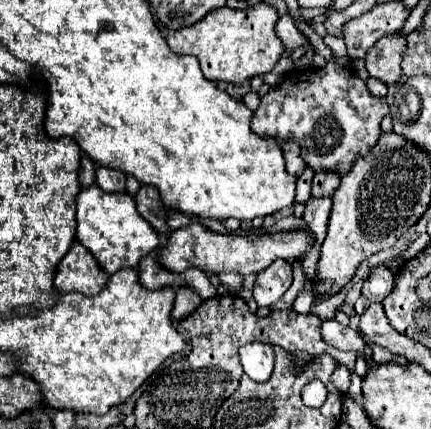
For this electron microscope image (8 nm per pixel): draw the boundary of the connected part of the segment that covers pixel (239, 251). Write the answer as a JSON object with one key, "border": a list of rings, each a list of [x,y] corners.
{"border":[[[191,222],[185,228],[173,230],[169,244],[159,252],[159,262],[171,272],[185,272],[187,266],[197,266],[203,272],[219,274],[219,272],[235,272],[235,274],[257,274],[265,270],[277,258],[283,258],[289,264],[301,260],[307,250],[311,248],[311,232],[303,230],[289,230],[277,234],[263,234],[263,236],[237,236],[237,234],[217,234],[205,228],[199,222]]]}

